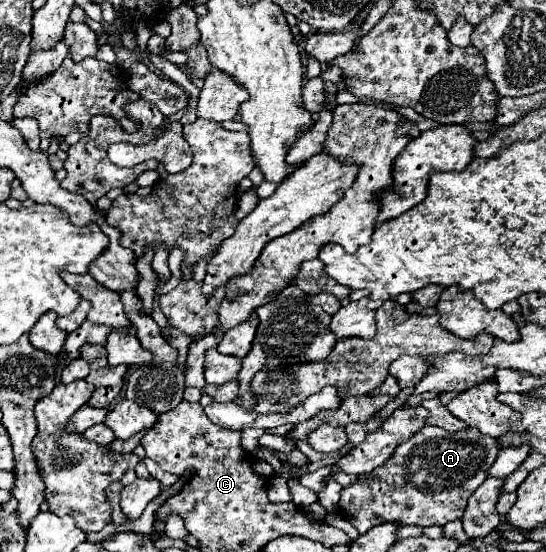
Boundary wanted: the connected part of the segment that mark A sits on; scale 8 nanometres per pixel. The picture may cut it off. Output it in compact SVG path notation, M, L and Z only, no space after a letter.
M424 426L420 432L416 432L408 442L400 444L394 452L394 456L376 468L374 472L358 476L358 480L352 486L342 488L342 496L338 502L338 512L342 518L346 518L354 528L364 534L366 530L392 522L398 526L404 524L416 524L416 526L444 526L450 520L462 518L468 498L474 494L474 490L486 480L490 466L494 464L496 456L500 452L498 438L490 438L476 428L464 428L462 432L446 432L438 426Z

